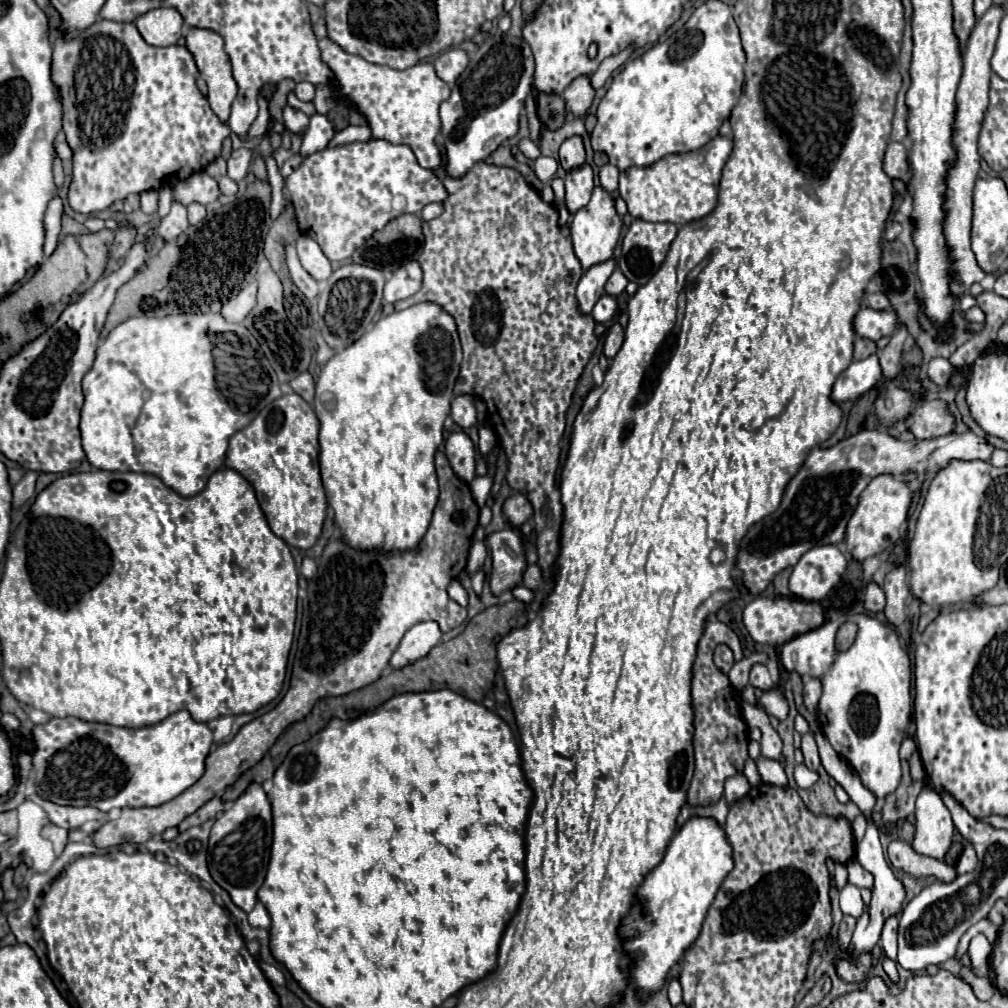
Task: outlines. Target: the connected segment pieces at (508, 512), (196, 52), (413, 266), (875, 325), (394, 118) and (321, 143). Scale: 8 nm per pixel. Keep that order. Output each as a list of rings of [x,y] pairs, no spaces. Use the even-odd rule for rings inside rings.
[[[520,493],[508,497],[506,503],[504,503],[504,515],[508,517],[508,521],[510,521],[512,527],[520,527],[524,521],[528,521],[532,517],[532,513],[534,513],[532,505]]]
[[[192,27],[188,33],[186,33],[186,47],[188,51],[192,53],[196,65],[198,65],[198,71],[202,75],[202,79],[206,81],[208,85],[208,101],[210,101],[210,107],[212,111],[222,119],[226,121],[228,115],[230,115],[230,105],[238,93],[238,87],[236,87],[236,81],[232,79],[232,69],[230,69],[230,57],[226,55],[224,51],[224,39],[210,31],[210,29],[196,29]]]
[[[408,261],[386,283],[384,299],[388,303],[396,303],[400,299],[406,299],[406,297],[414,295],[420,289],[420,285],[422,285],[420,265],[418,265],[418,261]]]
[[[864,307],[854,317],[854,331],[858,337],[878,341],[880,337],[890,337],[896,329],[896,313],[894,311],[874,311]]]
[[[328,37],[320,39],[318,47],[322,61],[330,67],[334,81],[338,81],[340,95],[366,117],[372,135],[394,145],[408,145],[424,169],[436,171],[442,165],[442,153],[436,143],[442,129],[438,107],[450,97],[450,87],[436,75],[434,65],[418,63],[410,69],[396,71],[386,65],[372,65],[358,55],[344,53]]]
[[[314,113],[310,117],[310,125],[308,125],[308,131],[304,133],[302,137],[302,147],[300,147],[300,155],[308,157],[312,153],[318,153],[322,149],[328,147],[330,139],[334,137],[334,129],[330,125],[330,121],[326,119],[326,115],[320,115],[320,113]]]

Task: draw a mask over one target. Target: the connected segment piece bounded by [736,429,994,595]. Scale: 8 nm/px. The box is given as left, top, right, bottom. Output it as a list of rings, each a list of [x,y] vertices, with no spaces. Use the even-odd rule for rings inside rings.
[[[884,429],[858,431],[856,435],[850,435],[828,449],[814,447],[798,473],[786,485],[780,507],[772,515],[754,523],[742,537],[736,555],[736,569],[742,571],[744,587],[752,595],[760,595],[780,571],[794,567],[804,551],[810,551],[818,545],[842,543],[846,537],[848,521],[858,505],[858,497],[876,475],[936,475],[940,469],[948,467],[952,459],[988,461],[992,451],[994,447],[974,433],[952,433],[930,441],[900,441],[888,435]]]

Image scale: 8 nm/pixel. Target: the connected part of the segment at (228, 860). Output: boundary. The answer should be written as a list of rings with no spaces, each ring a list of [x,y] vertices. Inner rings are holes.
[[[252,783],[236,803],[216,819],[210,833],[208,847],[208,869],[212,879],[228,891],[232,901],[246,913],[254,909],[258,903],[256,893],[264,883],[268,861],[270,861],[270,845],[272,845],[272,811],[270,801],[262,789],[262,785]]]

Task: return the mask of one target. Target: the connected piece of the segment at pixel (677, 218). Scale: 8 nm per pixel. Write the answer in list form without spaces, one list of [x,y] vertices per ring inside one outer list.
[[[716,137],[710,145],[690,151],[684,155],[668,155],[660,159],[660,163],[648,169],[626,169],[620,171],[620,197],[628,205],[628,213],[634,219],[642,221],[670,221],[676,225],[684,225],[690,221],[698,221],[706,217],[718,199],[718,183],[722,175],[722,167],[732,151],[732,139]]]

